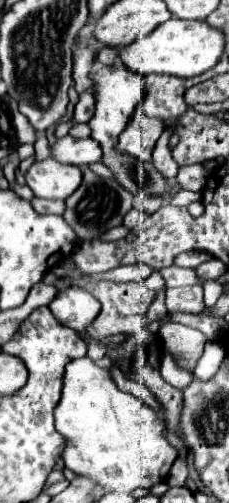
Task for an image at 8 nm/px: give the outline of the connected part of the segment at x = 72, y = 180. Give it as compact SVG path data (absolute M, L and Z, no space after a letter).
M54 157L36 161L24 177L26 185L40 199L68 199L82 183L78 167L60 163Z

